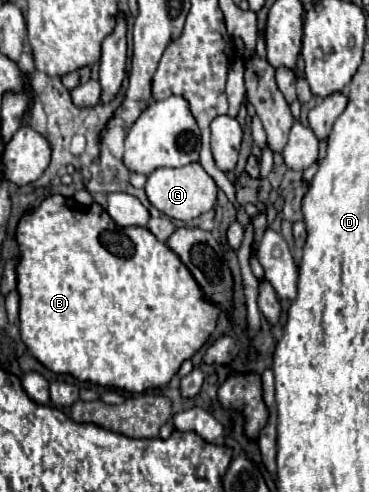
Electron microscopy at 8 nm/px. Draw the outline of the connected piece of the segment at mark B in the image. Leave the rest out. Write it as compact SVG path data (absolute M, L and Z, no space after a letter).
M50 196L46 198L40 208L32 214L26 214L18 224L18 244L20 244L20 264L18 264L18 292L20 292L20 334L28 350L52 372L56 374L70 374L82 382L92 382L98 386L114 386L126 392L142 394L148 390L156 390L166 386L178 372L184 360L192 358L210 338L218 324L220 306L212 306L204 298L200 286L192 278L190 270L180 262L178 254L170 250L164 242L160 242L148 228L122 228L112 222L108 212L100 204L78 204L74 198L64 196Z

